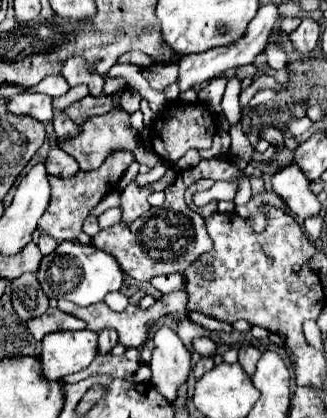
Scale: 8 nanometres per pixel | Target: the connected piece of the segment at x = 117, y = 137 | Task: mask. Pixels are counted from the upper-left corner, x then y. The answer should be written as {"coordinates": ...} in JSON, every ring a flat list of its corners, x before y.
{"coordinates":[[113,108,105,114,99,116,91,116,89,120,85,120,79,126,79,134,73,136,71,140,57,140,57,146,61,150,65,150,67,154,71,154,81,170,95,170,103,164,103,160,117,152,117,150,126,150,135,156,135,160,146,165,149,169,155,167,158,163,163,162,161,158,154,152,146,151,143,147,140,134,135,129,131,128,131,114,119,108]]}

